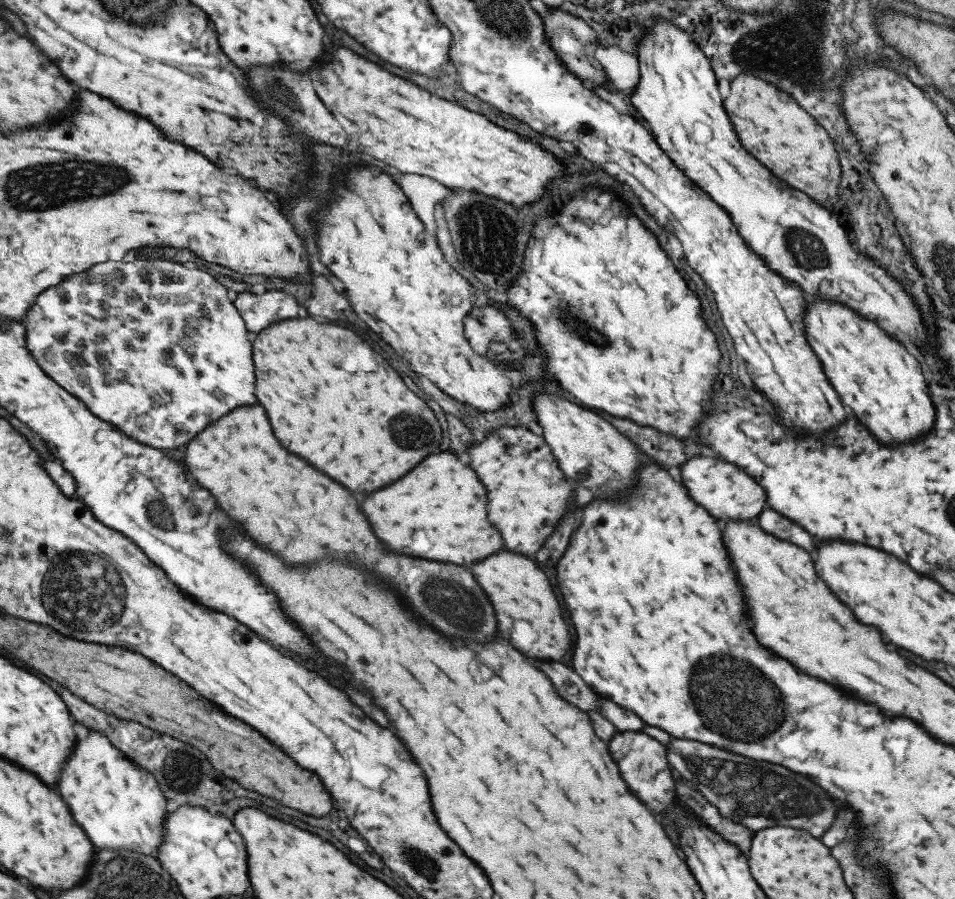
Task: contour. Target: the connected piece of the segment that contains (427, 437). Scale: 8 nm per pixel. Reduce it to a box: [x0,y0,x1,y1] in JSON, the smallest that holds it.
[255,318,441,494]

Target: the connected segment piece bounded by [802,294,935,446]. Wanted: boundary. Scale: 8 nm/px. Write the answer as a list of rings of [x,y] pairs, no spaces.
[[[811,296],[804,306],[804,327],[807,344],[821,363],[823,374],[838,394],[839,400],[881,444],[895,446],[915,438],[923,438],[935,422],[934,403],[928,393],[928,386],[923,381],[917,360],[895,337],[887,334],[874,320],[867,320],[847,305],[837,301],[827,301],[826,297]]]

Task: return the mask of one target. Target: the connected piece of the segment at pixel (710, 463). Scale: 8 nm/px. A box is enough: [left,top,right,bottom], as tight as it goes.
[681,458,765,520]

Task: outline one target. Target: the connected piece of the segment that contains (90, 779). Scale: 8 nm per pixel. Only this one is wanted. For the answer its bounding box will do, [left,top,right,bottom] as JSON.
[61,731,167,858]

